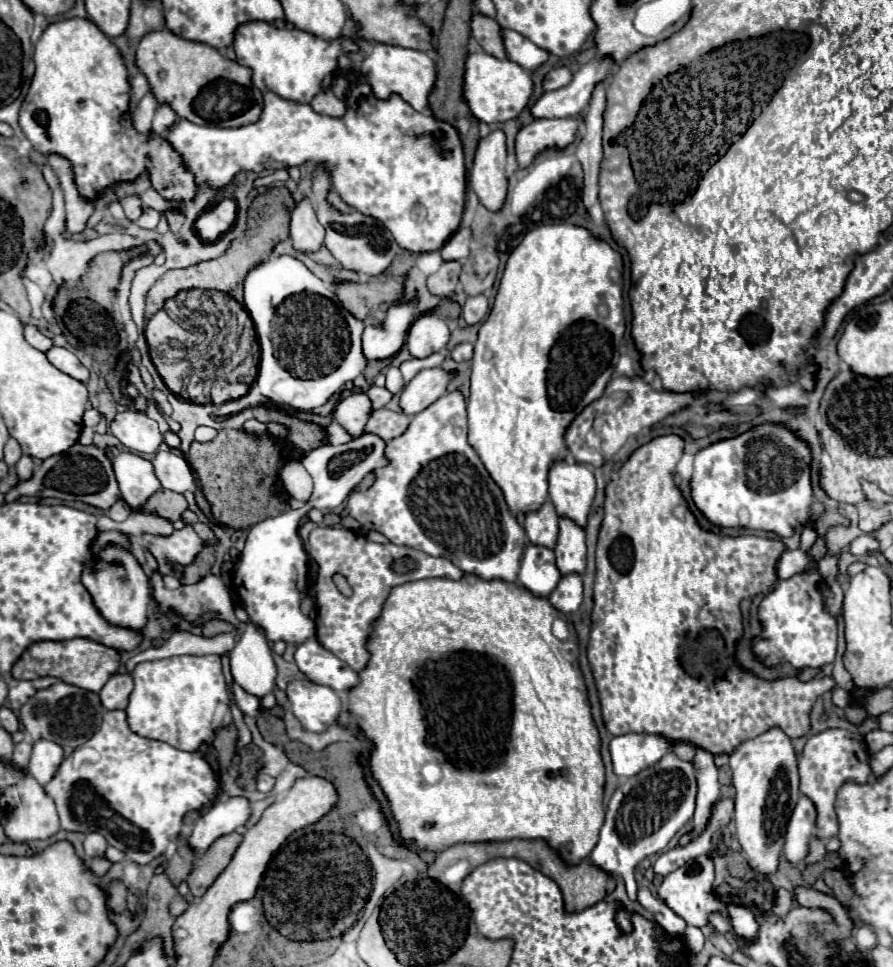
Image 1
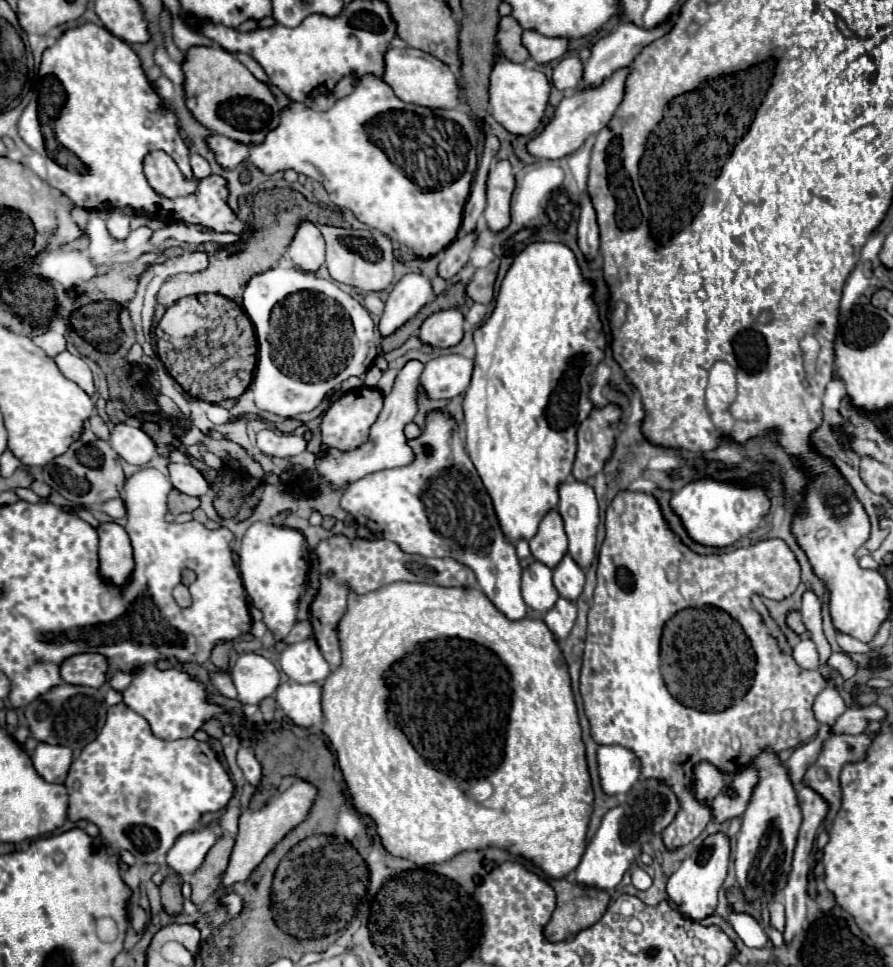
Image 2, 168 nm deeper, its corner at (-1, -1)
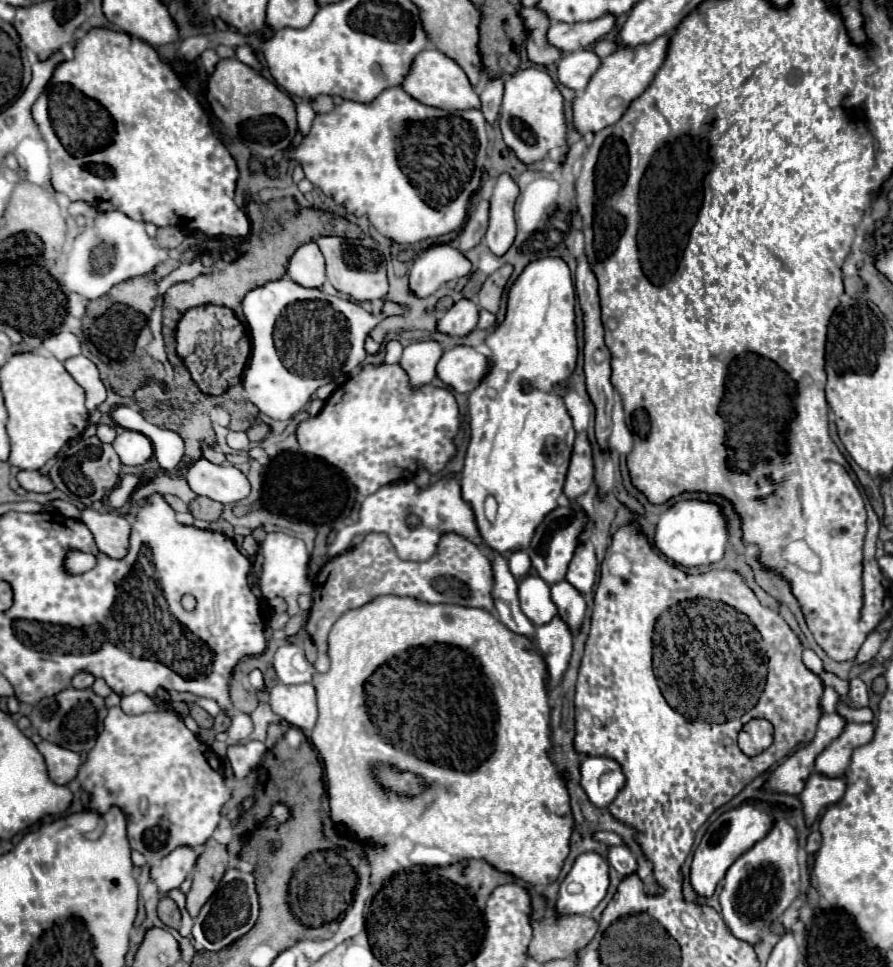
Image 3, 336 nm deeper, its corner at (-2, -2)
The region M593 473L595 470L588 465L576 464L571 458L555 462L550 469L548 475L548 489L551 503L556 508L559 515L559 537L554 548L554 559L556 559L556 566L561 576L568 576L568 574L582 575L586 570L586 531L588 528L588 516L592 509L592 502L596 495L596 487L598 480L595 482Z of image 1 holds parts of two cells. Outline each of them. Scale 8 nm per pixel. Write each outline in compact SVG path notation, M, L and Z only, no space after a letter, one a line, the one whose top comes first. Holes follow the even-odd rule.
M571 458L555 462L548 475L548 489L551 503L560 519L569 520L583 530L588 528L588 516L596 495L598 480L595 482L595 470L588 465L576 464Z
M559 519L554 559L561 576L582 575L586 570L586 531L569 520Z

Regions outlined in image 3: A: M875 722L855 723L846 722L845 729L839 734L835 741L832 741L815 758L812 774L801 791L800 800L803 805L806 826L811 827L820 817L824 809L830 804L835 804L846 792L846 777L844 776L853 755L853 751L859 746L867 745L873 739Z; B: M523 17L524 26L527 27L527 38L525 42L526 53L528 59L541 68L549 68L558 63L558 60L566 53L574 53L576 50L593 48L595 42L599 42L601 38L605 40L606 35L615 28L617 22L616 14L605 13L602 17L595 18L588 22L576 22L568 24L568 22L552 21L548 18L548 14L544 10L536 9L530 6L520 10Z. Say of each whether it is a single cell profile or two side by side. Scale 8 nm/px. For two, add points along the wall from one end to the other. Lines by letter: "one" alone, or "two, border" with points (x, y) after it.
A: two, border (813, 771), (824, 773), (828, 776), (843, 775)
B: two, border (552, 21), (547, 27), (547, 40), (564, 53)

